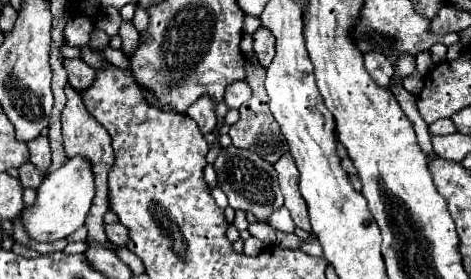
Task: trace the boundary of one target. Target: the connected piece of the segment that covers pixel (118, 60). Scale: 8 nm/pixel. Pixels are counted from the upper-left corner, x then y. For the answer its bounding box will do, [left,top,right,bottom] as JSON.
[105,47,129,69]

